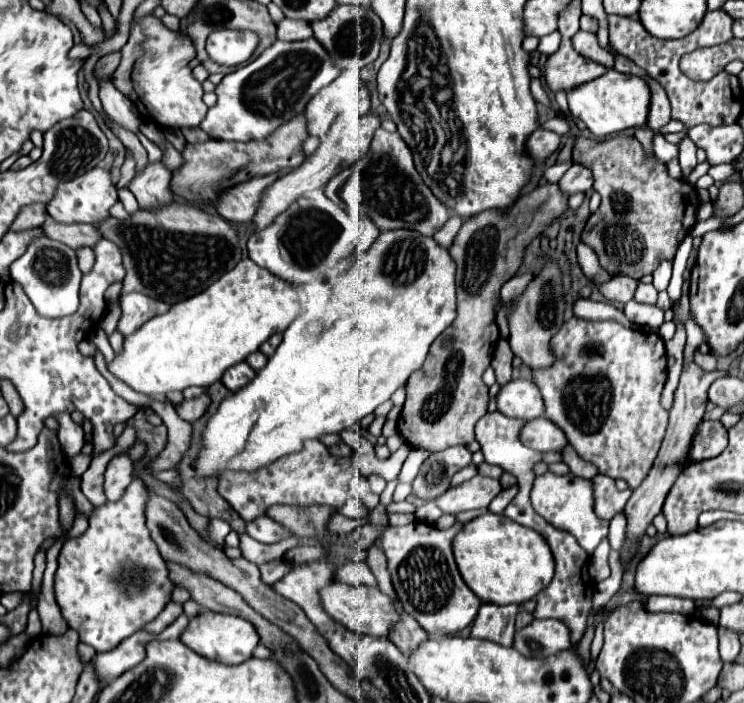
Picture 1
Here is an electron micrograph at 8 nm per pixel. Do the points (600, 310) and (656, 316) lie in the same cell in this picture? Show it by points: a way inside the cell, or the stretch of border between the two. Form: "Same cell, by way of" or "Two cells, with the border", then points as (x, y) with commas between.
Two cells, with the border (621, 306), (624, 316), (626, 316), (626, 318), (628, 318), (630, 322), (634, 322), (634, 324), (637, 324), (637, 327)

